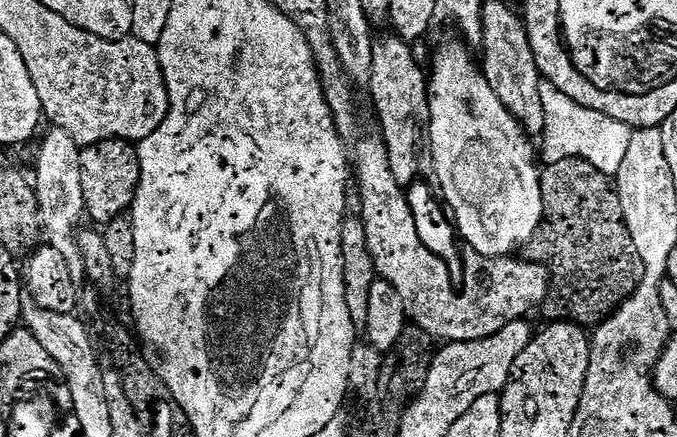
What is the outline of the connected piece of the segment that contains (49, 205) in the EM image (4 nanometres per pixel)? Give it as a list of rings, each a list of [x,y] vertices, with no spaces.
[[[51,127],[42,140],[36,158],[34,187],[39,204],[39,216],[43,241],[59,251],[68,266],[68,276],[78,288],[85,283],[85,266],[76,244],[74,229],[84,211],[82,178],[80,168],[81,147],[70,138],[70,134],[58,127]]]

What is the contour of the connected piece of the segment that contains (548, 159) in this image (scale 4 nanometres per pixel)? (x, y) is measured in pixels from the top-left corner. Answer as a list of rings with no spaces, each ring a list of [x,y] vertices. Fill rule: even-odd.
[[[541,79],[539,88],[545,120],[545,128],[542,135],[542,141],[544,141],[542,144],[542,156],[545,165],[560,162],[566,152],[575,150],[596,152],[596,158],[594,158],[596,164],[606,170],[616,169],[618,165],[622,164],[633,134],[631,127],[596,111],[592,114],[592,122],[590,122],[586,107],[582,110],[564,110],[564,108],[560,108],[562,104],[570,104],[570,98],[564,92],[558,90],[552,82]],[[566,112],[572,112],[572,114],[564,116]]]

